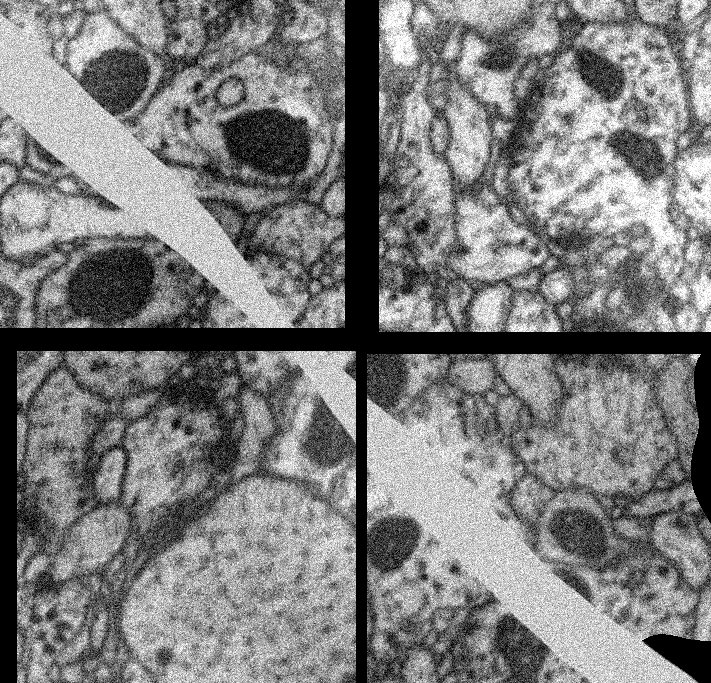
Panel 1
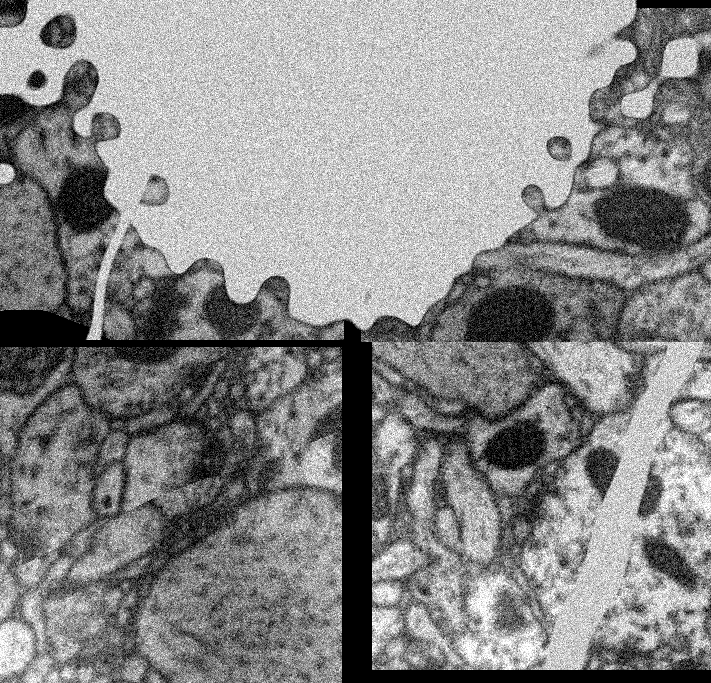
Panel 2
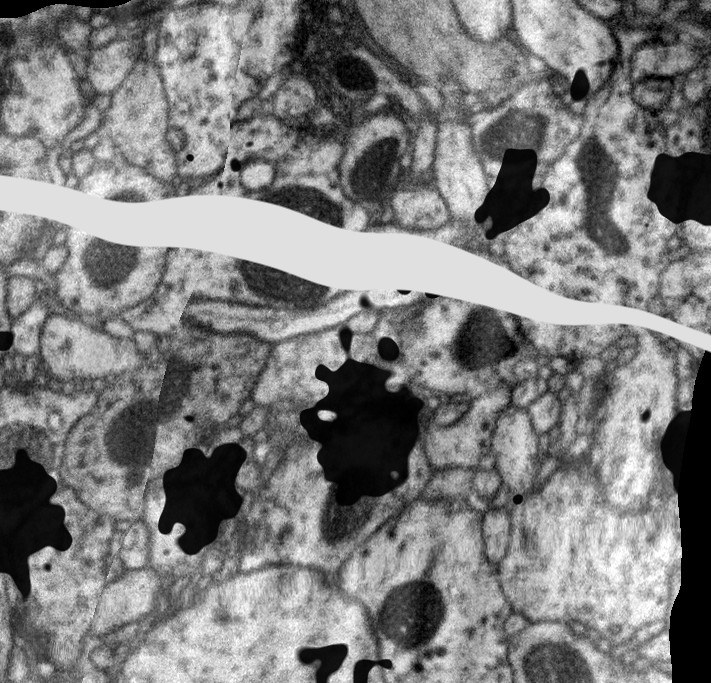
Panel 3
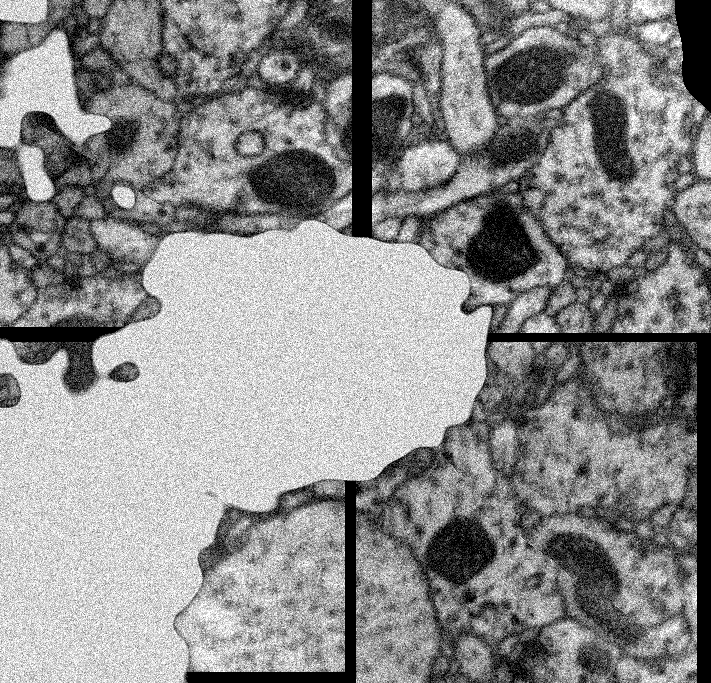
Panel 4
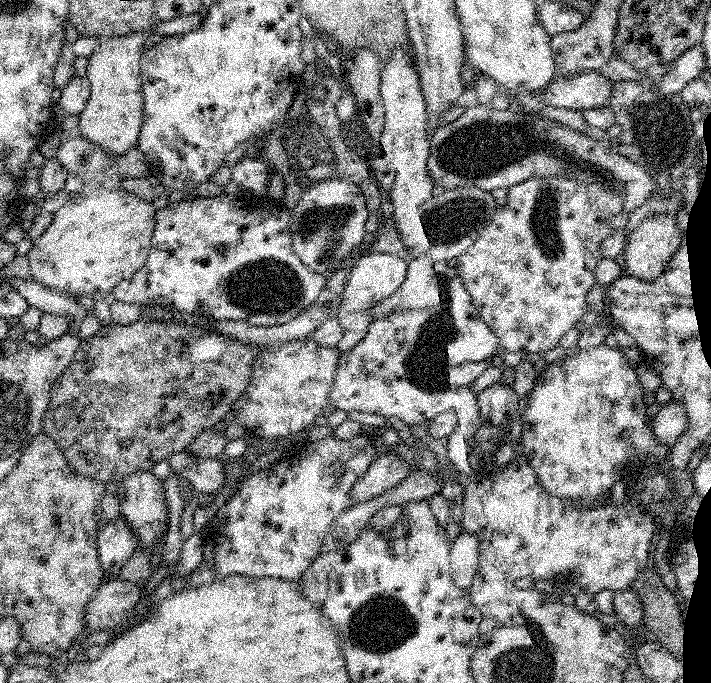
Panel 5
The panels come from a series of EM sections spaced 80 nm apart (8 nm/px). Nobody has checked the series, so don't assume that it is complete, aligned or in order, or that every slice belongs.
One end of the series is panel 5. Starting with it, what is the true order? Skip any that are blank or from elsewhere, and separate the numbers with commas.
5, 4, 3, 2, 1

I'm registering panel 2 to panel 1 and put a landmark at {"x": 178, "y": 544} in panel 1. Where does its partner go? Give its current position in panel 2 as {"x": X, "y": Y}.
{"x": 204, "y": 548}

